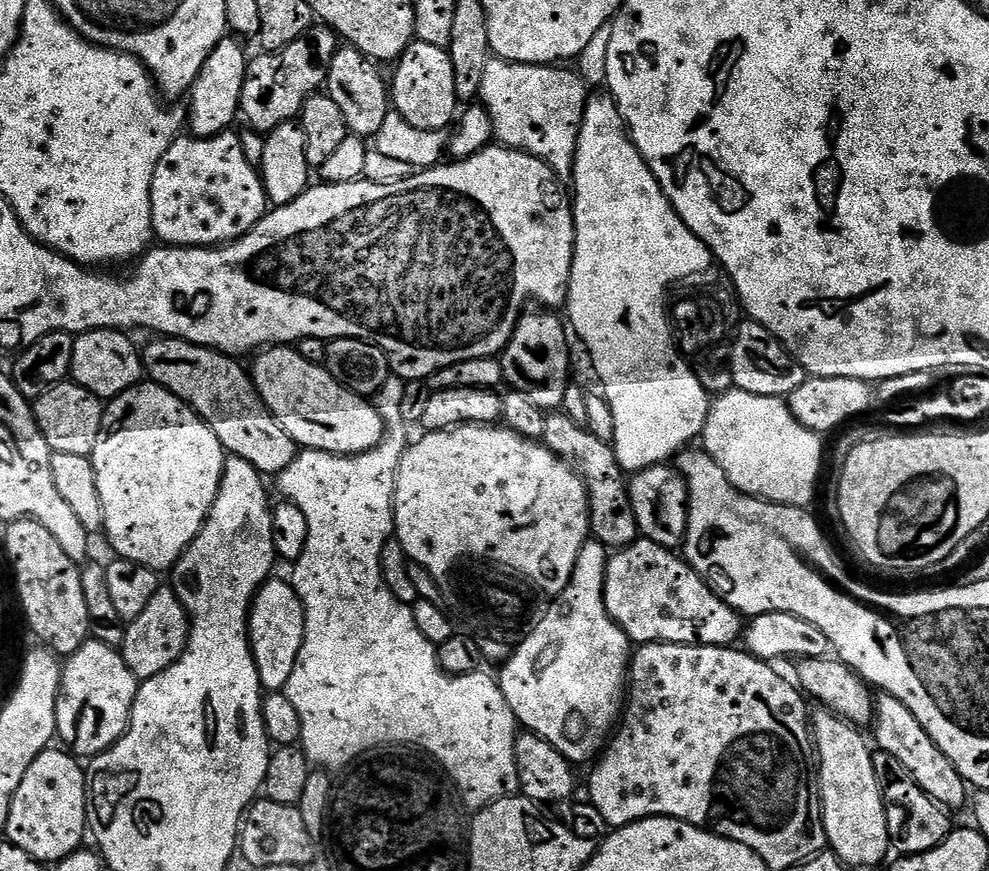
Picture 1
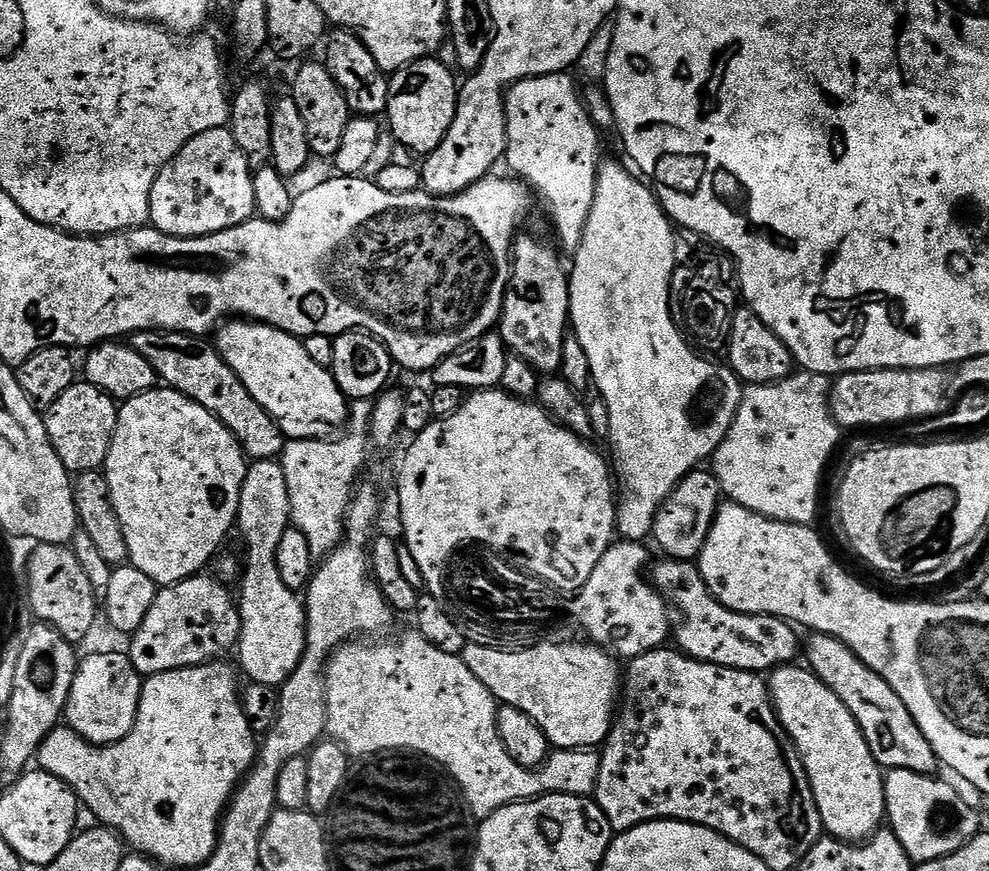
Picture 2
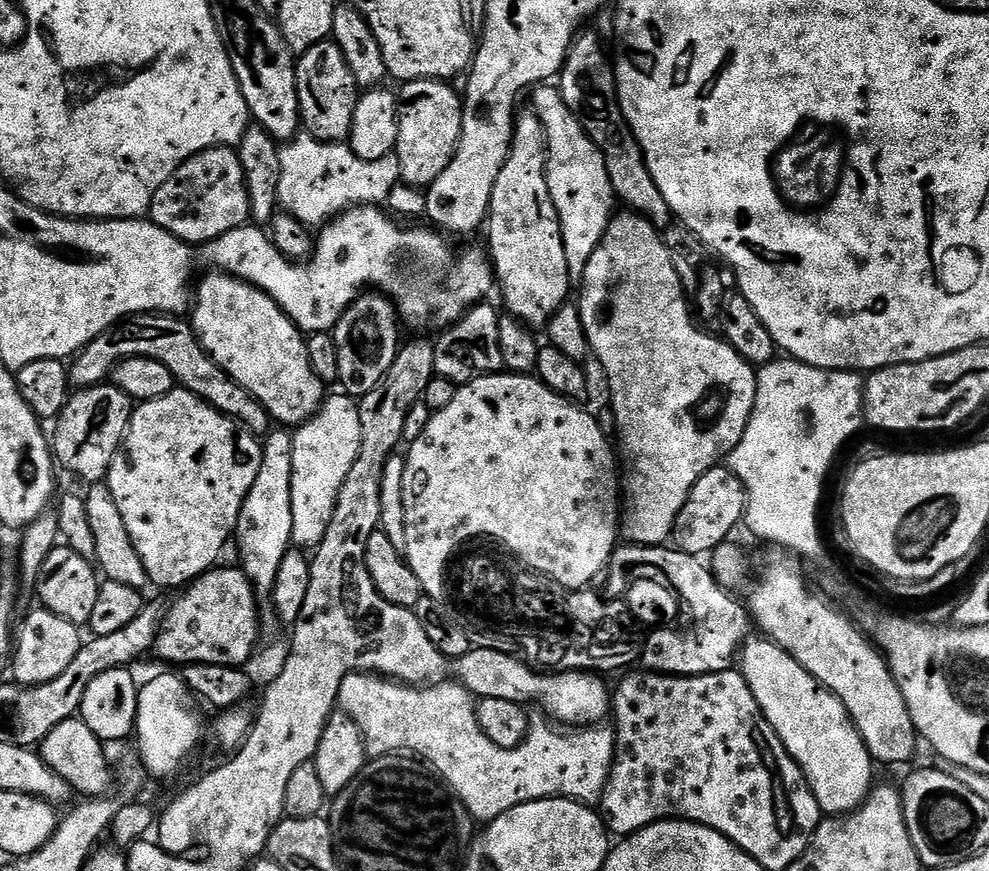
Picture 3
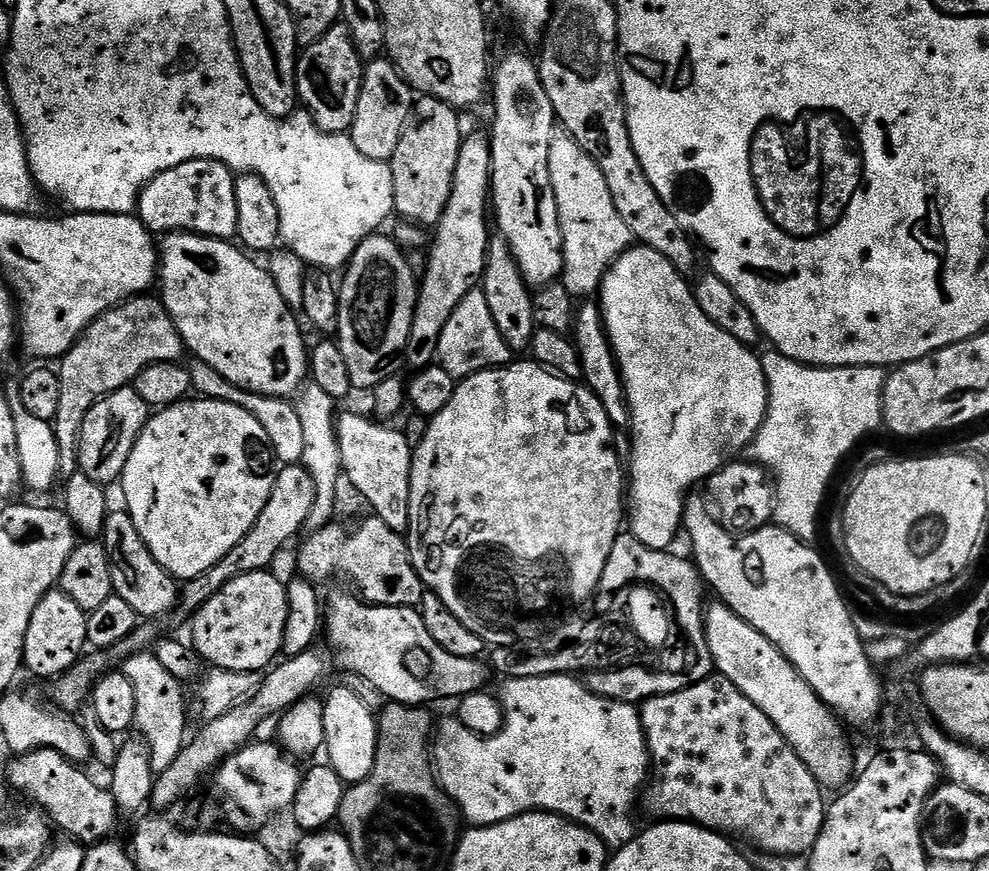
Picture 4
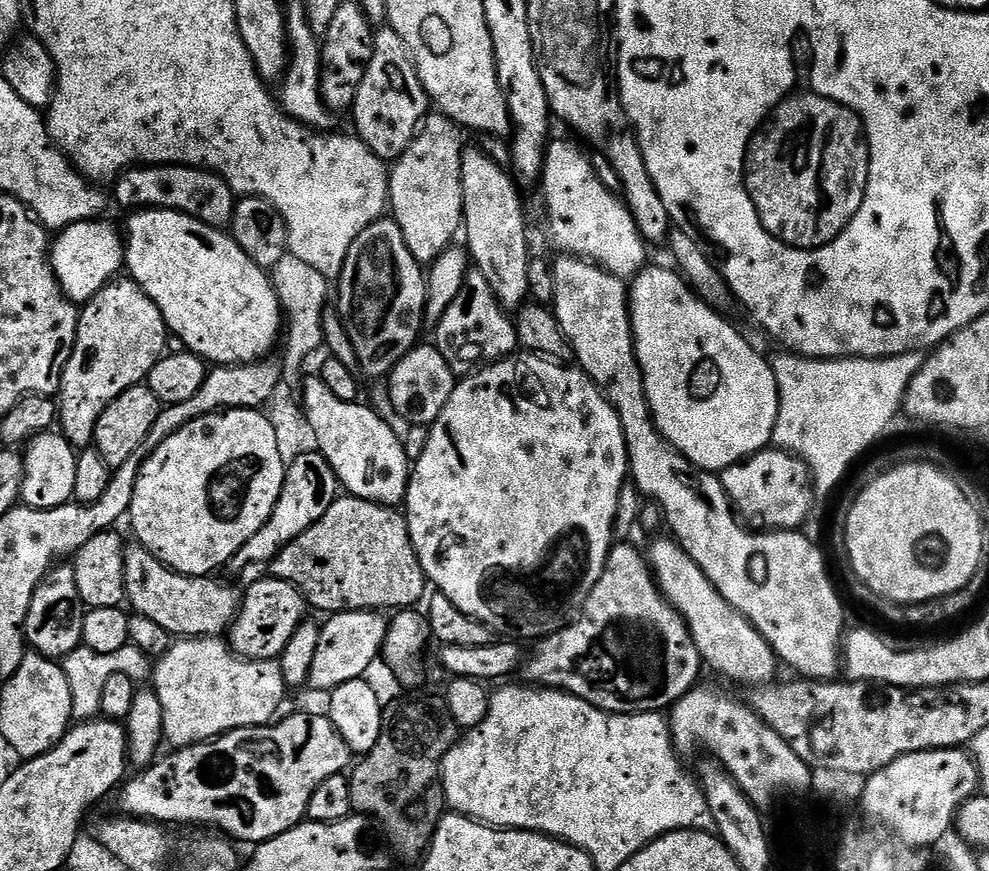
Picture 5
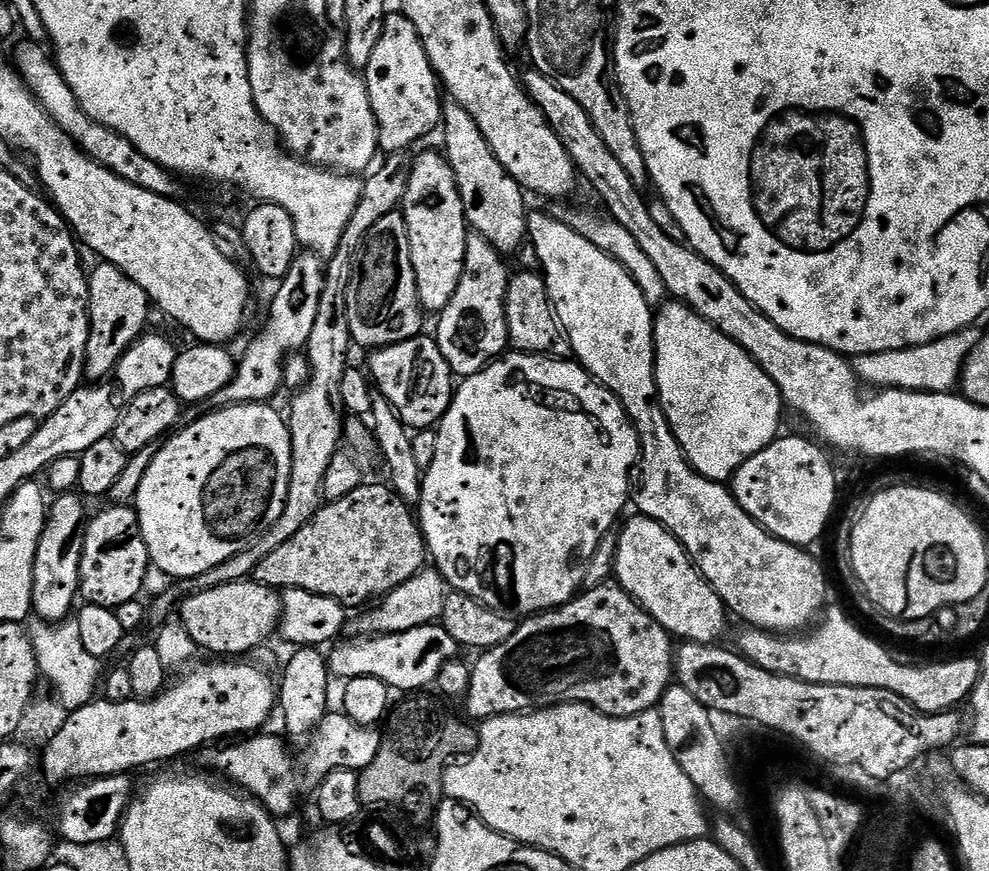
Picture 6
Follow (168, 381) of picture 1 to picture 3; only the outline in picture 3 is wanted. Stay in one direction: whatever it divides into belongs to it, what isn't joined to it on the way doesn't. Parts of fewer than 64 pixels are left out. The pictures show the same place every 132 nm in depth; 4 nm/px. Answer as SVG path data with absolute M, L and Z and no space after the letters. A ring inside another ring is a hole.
M168 314L130 316L94 338L94 342L85 346L71 361L71 383L77 389L94 388L111 377L112 369L118 362L135 356L145 356L162 362L162 366L170 369L173 376L182 378L183 387L198 399L206 401L211 408L218 409L222 415L230 417L236 423L243 424L251 432L264 434L269 431L270 417L263 406L209 358L187 319L173 318Z

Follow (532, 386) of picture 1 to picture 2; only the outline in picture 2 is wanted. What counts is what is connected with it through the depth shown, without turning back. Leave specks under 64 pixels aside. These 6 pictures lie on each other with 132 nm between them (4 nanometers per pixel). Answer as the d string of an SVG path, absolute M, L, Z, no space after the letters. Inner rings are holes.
M517 235L512 245L512 275L508 278L498 334L511 355L519 356L541 374L556 374L561 371L563 344L570 328L570 276L565 265L564 268L560 265L555 247L547 248L542 241L524 235Z

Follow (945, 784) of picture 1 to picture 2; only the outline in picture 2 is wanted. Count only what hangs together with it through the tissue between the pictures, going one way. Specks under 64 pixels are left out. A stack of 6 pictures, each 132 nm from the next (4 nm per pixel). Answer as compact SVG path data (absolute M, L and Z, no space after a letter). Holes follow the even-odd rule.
M819 634L809 637L806 640L807 667L827 688L834 690L834 694L838 694L840 701L850 710L881 769L909 768L925 774L935 773L938 761L930 742L926 742L910 710L906 710L902 698L894 694L891 686L874 674L870 666L863 664L841 640Z

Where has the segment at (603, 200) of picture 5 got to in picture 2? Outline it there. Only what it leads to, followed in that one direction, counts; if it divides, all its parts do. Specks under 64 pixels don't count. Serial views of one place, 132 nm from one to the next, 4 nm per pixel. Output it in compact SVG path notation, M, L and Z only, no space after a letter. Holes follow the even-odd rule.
M555 72L549 76L532 76L529 80L517 80L515 84L511 85L507 89L504 96L504 117L506 118L506 138L508 139L508 147L506 149L506 164L509 164L514 171L515 175L519 177L521 181L529 189L534 190L536 188L535 195L541 196L544 199L544 204L548 207L548 212L552 215L552 224L556 227L556 236L560 239L559 247L565 248L568 254L575 254L578 250L578 246L582 242L582 234L586 230L586 222L590 218L590 210L594 206L594 194L596 193L596 175L600 172L600 165L602 163L602 155L600 156L600 136L595 124L592 123L590 117L588 117L588 110L585 101L576 93L576 84L571 80L571 75L568 72Z

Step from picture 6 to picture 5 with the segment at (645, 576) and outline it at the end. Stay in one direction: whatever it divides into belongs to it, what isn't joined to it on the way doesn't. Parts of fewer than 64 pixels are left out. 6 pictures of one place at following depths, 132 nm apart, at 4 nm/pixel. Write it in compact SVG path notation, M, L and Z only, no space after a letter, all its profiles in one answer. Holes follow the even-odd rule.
M675 539L656 540L646 548L646 559L660 593L678 610L688 624L694 638L694 646L700 652L701 661L728 680L737 680L747 686L763 686L777 679L778 657L762 634L737 608L732 608L720 591L706 578L706 574L690 558L688 551Z

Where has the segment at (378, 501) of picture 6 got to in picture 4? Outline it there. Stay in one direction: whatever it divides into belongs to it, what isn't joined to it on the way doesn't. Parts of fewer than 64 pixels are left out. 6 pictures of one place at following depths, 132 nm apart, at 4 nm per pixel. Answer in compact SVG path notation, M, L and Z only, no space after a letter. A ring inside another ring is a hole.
M365 516L353 532L347 532L339 522L315 529L296 556L299 575L313 582L328 580L332 575L345 576L360 587L358 595L367 604L416 608L426 589L412 565L407 539L378 517Z

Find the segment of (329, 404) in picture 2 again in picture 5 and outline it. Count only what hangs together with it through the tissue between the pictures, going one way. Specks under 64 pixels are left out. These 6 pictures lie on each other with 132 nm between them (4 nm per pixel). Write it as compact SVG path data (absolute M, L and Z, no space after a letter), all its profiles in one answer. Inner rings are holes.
M145 208L131 213L128 225L122 228L122 239L124 241L124 263L127 275L151 298L154 306L162 314L166 322L169 333L181 340L183 347L187 351L193 352L195 356L200 356L205 362L212 366L222 364L255 364L257 360L271 357L272 347L279 345L282 340L282 309L280 299L272 285L271 275L265 269L258 267L238 246L238 242L233 240L227 231L219 228L211 228L208 224L203 224L201 220L195 220L193 216L187 216L174 210L165 208Z

